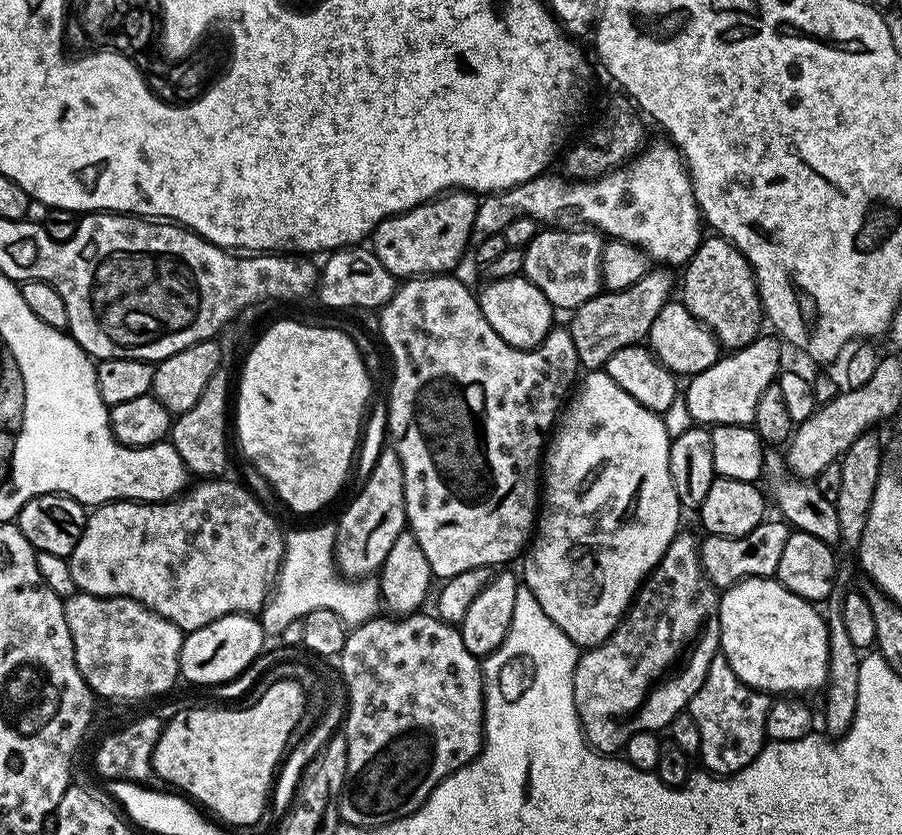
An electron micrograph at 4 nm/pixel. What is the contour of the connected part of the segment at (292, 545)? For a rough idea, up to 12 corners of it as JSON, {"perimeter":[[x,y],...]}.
{"perimeter":[[330,523],[284,537],[280,573],[258,613],[280,638],[310,610],[346,626],[381,611],[372,578],[336,567]]}

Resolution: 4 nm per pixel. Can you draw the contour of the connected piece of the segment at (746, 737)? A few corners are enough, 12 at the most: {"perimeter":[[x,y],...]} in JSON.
{"perimeter":[[714,657],[686,709],[730,776],[764,749],[769,703]]}

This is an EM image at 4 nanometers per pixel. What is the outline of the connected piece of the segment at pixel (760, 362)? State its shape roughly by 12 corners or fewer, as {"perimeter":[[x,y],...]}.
{"perimeter":[[761,335],[721,355],[683,389],[697,425],[752,424],[782,371]]}

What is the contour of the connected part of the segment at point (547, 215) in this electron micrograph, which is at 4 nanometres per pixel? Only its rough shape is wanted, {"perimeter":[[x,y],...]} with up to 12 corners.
{"perimeter":[[676,145],[599,180],[541,174],[490,192],[471,239],[519,216],[587,226],[660,266],[702,239]]}

